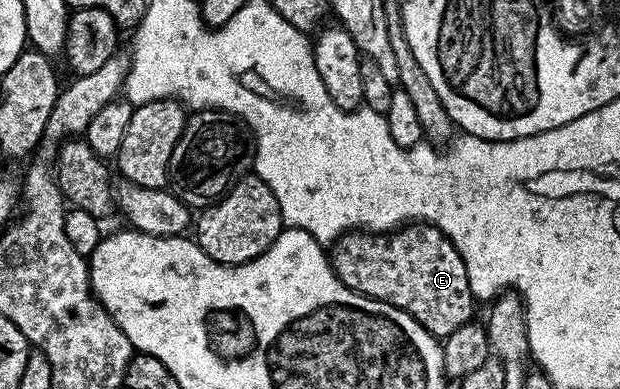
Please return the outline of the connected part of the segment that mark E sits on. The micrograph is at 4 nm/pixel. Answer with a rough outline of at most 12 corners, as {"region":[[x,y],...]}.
{"region":[[435,227],[352,229],[349,289],[440,341],[472,322],[467,260]]}

